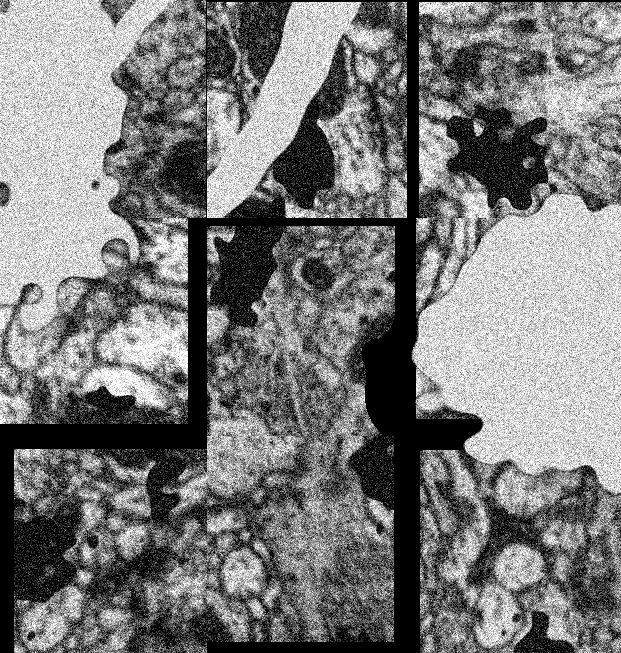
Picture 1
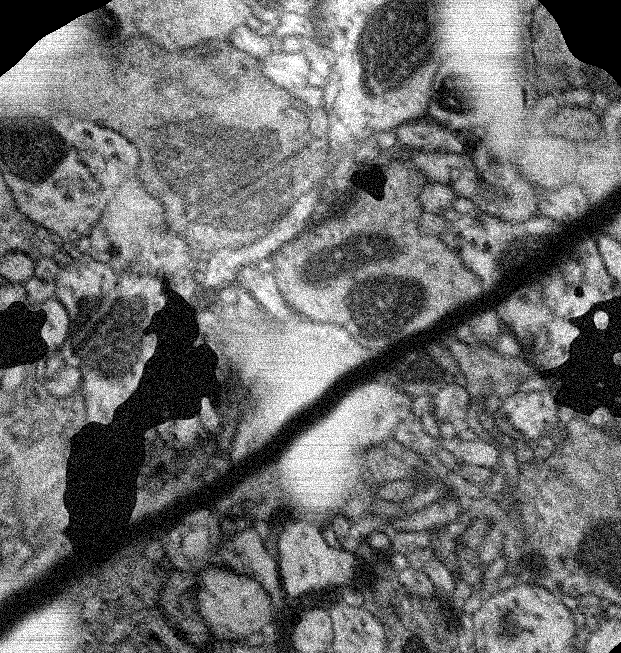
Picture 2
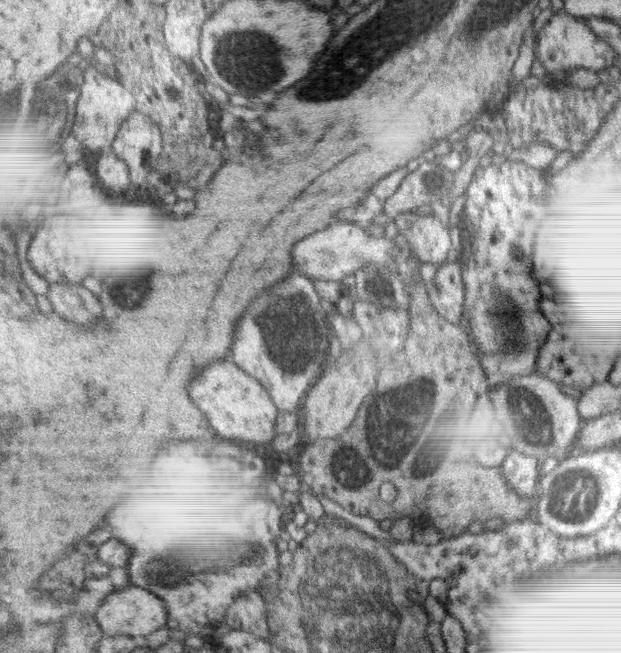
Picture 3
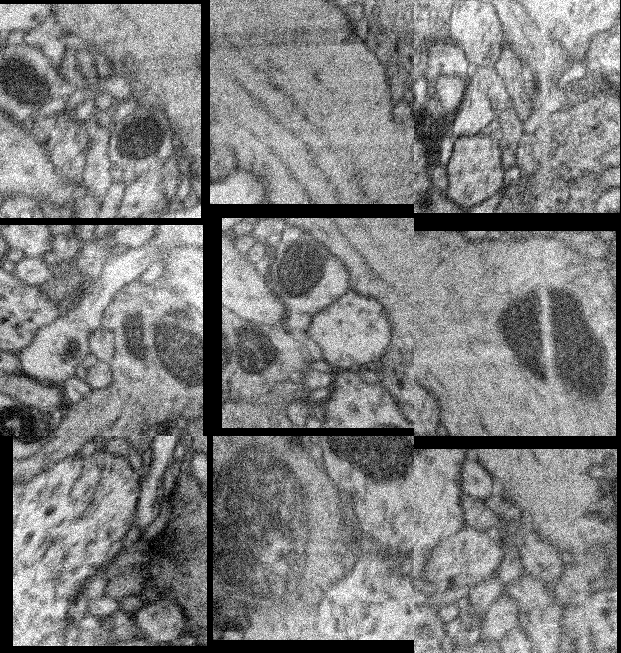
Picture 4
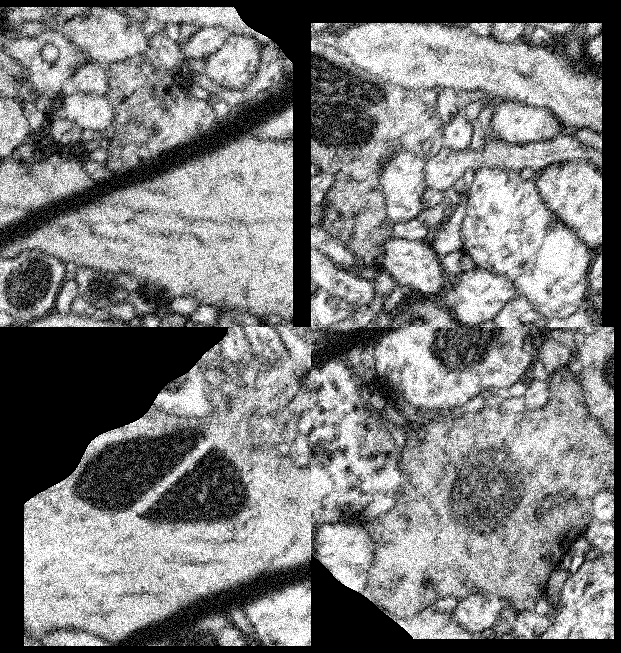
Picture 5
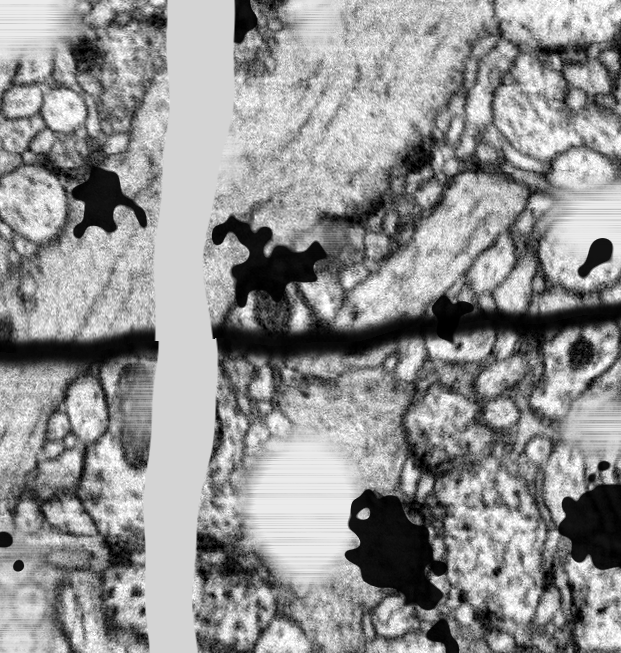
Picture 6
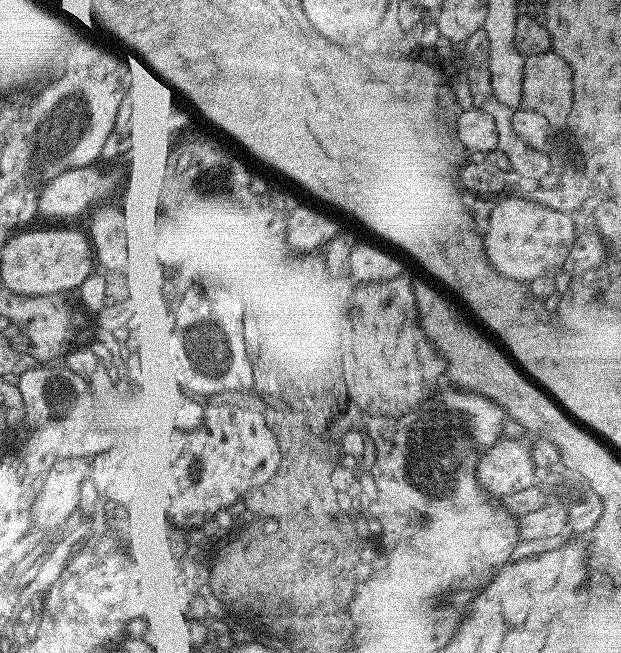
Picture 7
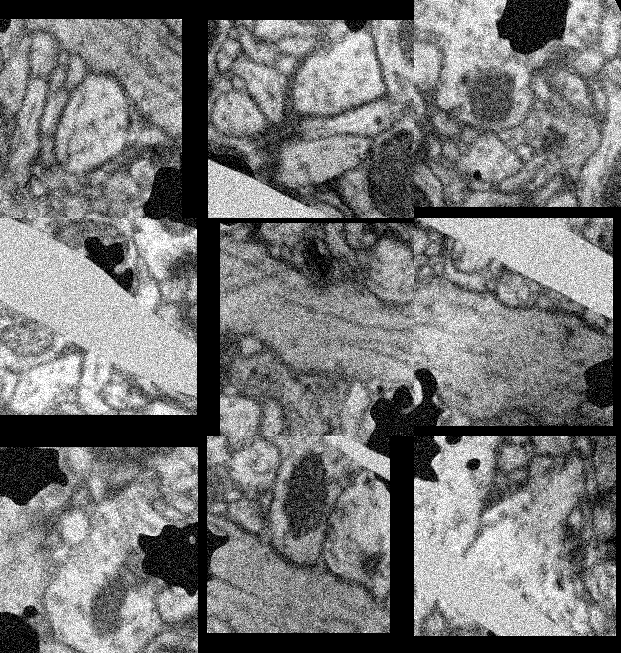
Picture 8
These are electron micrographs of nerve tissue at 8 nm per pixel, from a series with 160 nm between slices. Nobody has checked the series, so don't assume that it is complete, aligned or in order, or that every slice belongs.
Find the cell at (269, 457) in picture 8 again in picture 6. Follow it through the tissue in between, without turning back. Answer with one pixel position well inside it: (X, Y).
(87, 405)

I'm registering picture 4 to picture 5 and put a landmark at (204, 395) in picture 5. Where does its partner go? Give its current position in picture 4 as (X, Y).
(576, 255)

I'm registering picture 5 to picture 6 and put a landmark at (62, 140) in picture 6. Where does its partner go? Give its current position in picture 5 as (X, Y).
(65, 126)

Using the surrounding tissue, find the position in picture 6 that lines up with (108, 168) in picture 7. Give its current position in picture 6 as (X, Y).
(509, 175)

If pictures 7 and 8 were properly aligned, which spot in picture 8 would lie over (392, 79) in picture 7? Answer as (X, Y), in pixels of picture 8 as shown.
(334, 406)

